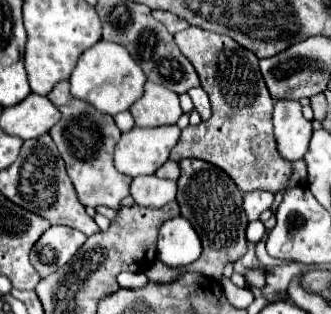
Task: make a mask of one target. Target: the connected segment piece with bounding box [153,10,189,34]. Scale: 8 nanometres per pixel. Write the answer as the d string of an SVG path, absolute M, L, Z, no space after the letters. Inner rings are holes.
M155 10L155 12L153 12L153 18L157 18L171 34L175 34L175 32L179 32L179 30L185 30L185 28L189 26L185 20L177 18L177 16L171 14L171 12L163 12L163 10Z

